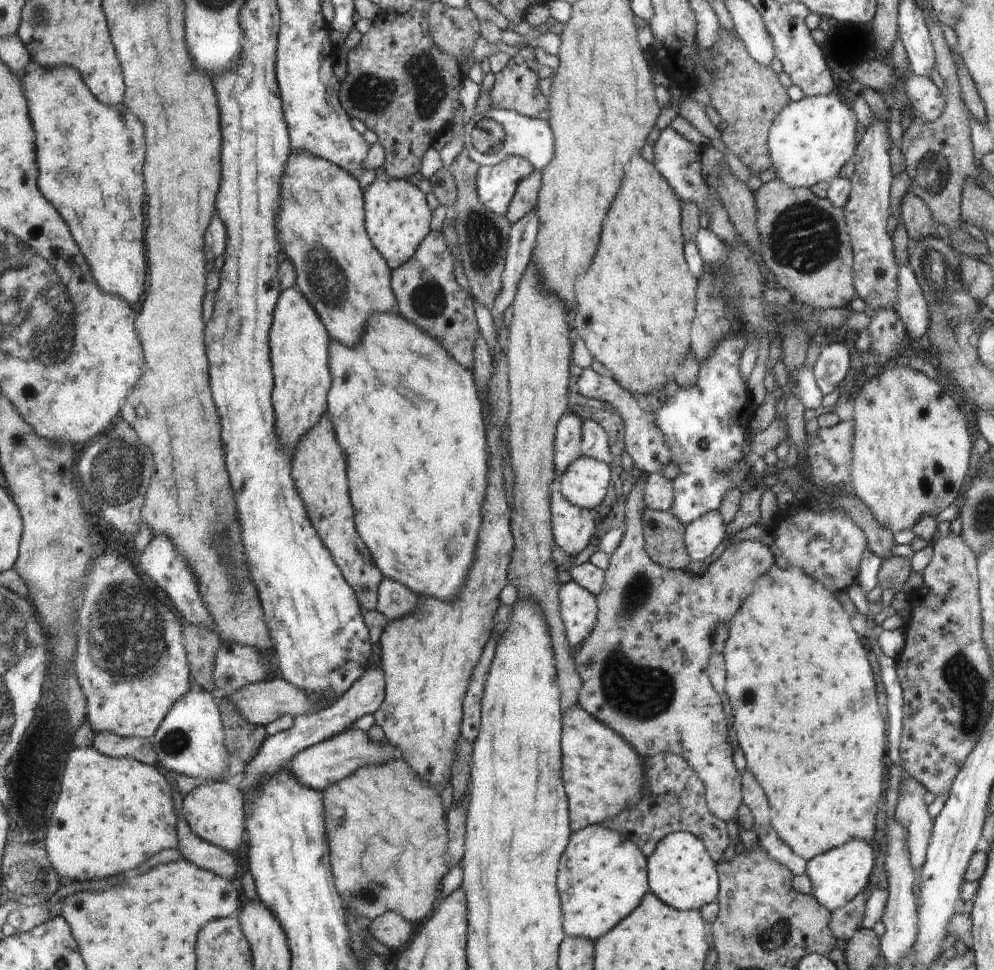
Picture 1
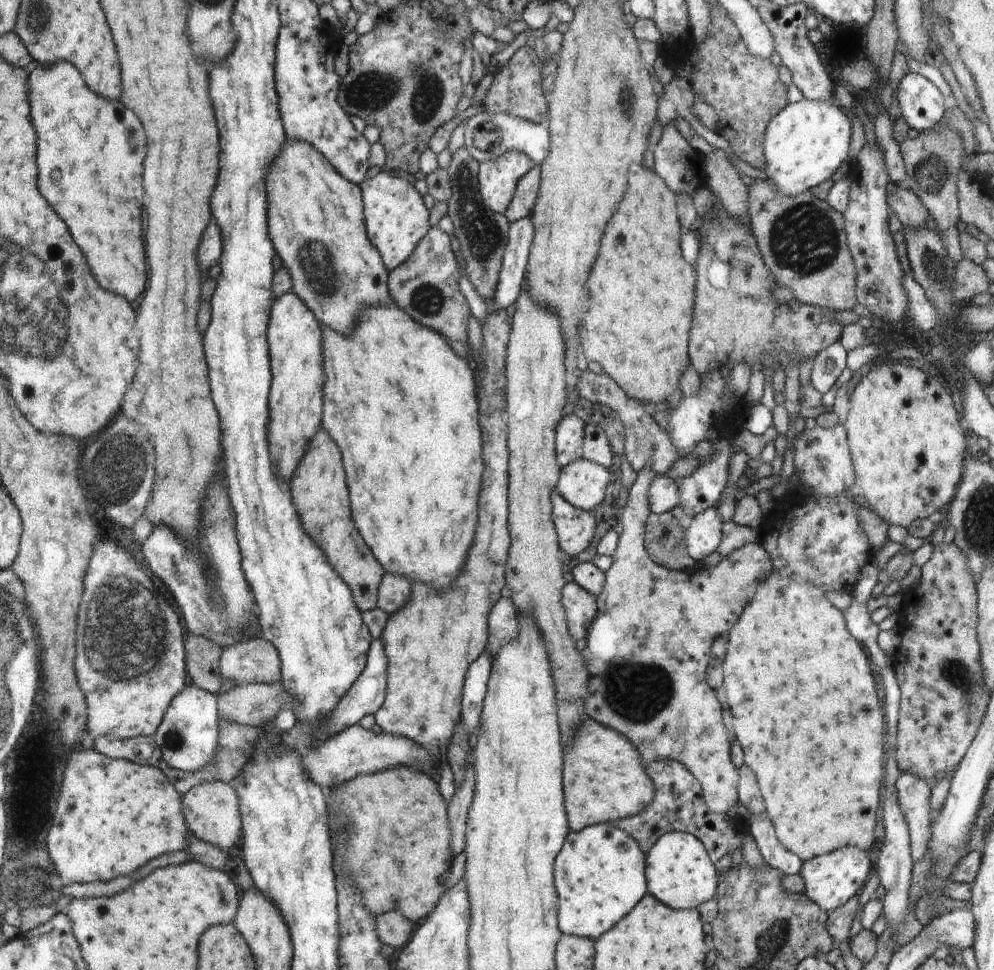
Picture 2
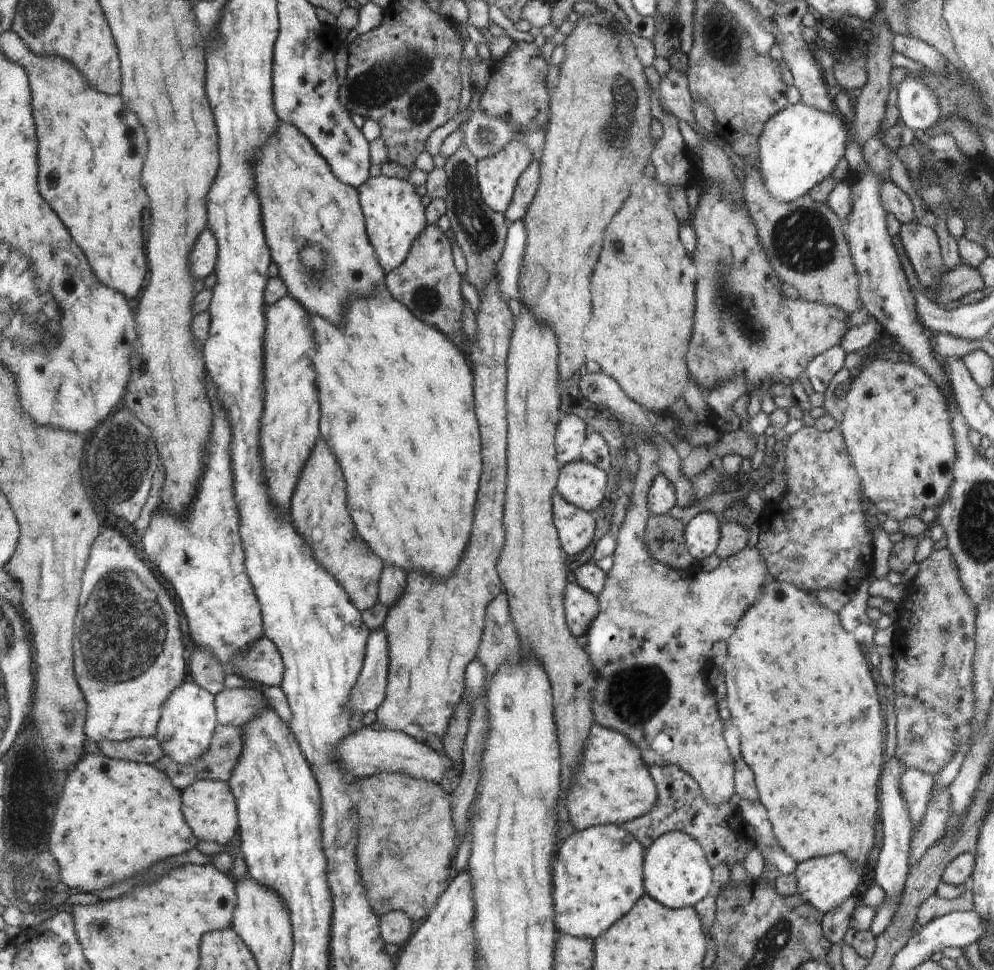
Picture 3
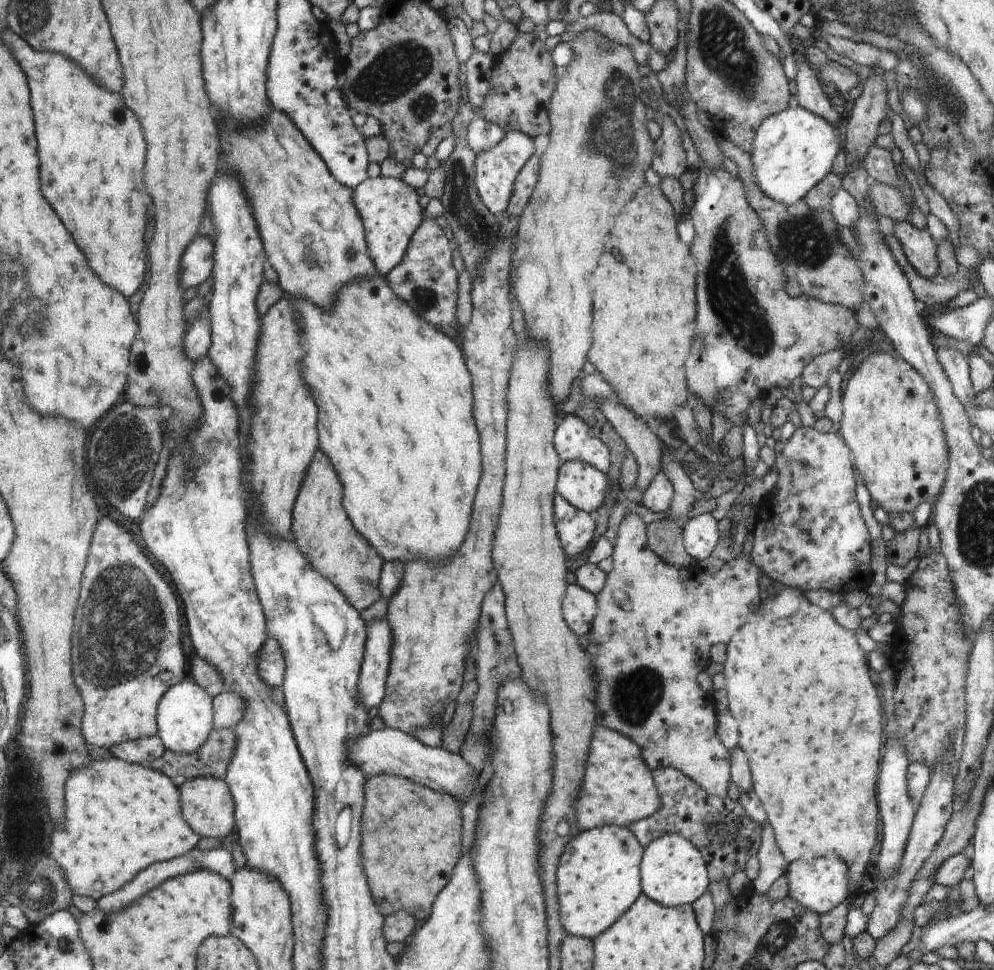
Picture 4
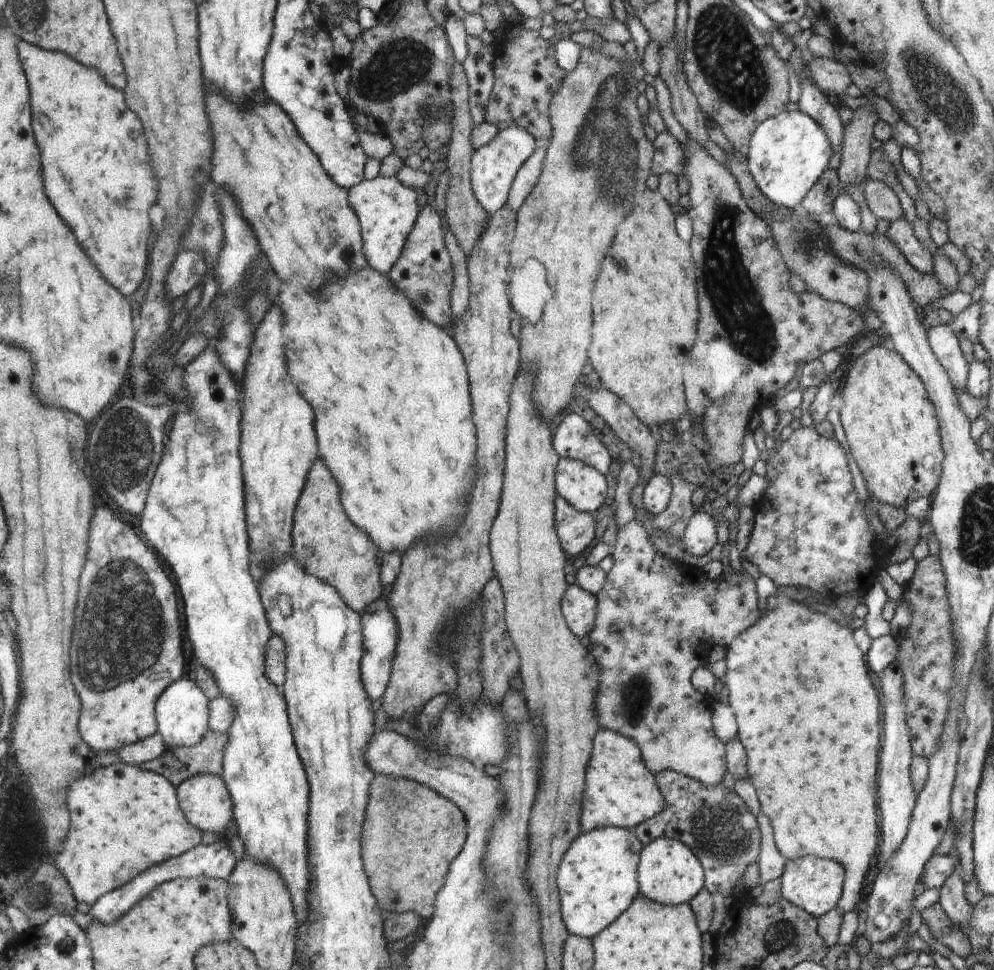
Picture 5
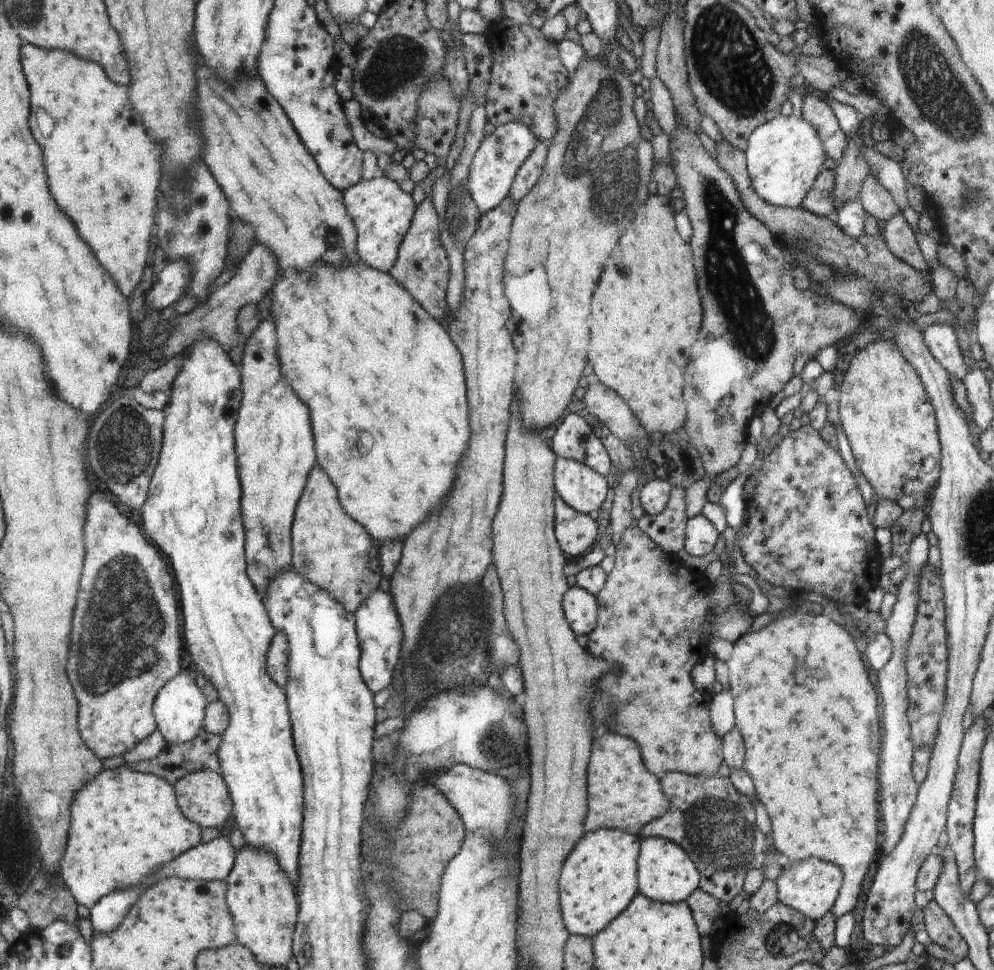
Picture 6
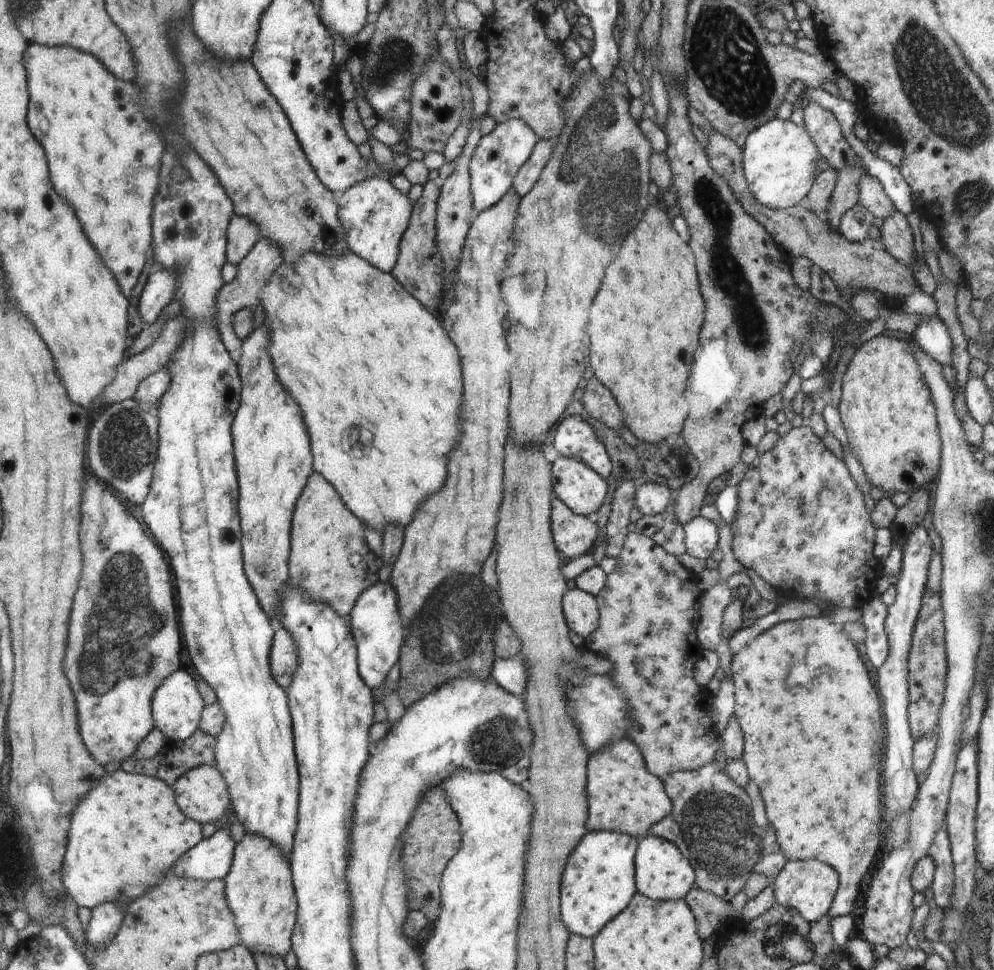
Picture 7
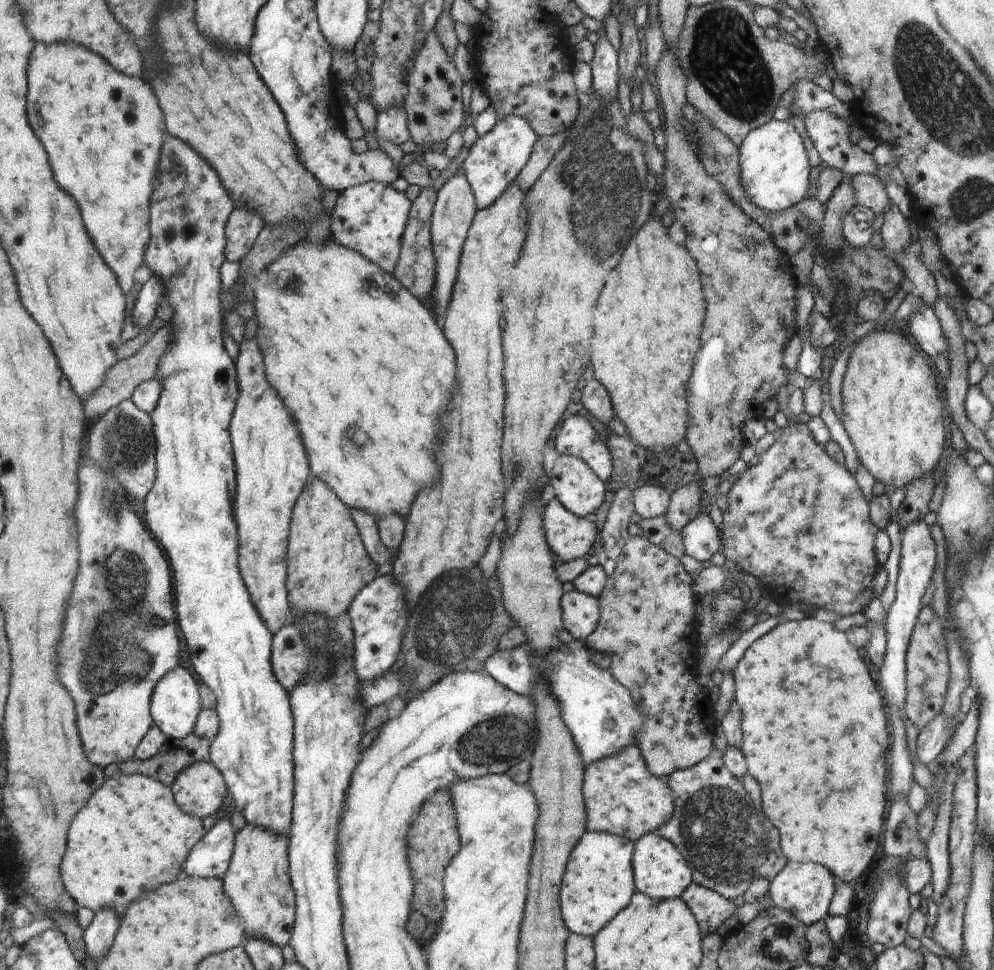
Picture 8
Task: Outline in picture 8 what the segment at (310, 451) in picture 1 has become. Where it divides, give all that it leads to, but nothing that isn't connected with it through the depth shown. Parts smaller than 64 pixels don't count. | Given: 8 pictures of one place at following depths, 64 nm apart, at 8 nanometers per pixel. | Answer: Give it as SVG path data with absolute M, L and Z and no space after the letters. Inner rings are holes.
M319 478L306 484L294 508L291 520L290 542L287 546L287 588L290 591L291 618L324 614L332 619L350 610L355 596L376 579L376 563L370 560L366 546L362 546L362 536L358 536L351 509L332 492Z

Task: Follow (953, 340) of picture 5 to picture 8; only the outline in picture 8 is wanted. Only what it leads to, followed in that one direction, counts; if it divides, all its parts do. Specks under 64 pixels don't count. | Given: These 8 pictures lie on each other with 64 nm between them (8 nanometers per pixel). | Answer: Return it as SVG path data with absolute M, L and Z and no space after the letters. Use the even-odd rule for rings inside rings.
M923 302L907 319L906 330L930 359L934 360L940 354L945 354L947 341L933 308Z

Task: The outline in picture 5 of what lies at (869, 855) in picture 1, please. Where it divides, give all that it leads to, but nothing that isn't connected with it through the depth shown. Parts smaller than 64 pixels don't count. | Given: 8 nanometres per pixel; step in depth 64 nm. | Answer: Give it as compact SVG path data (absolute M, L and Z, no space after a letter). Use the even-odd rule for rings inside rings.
M806 856L798 860L787 860L782 876L780 876L782 899L803 908L812 916L821 917L838 906L843 896L846 883L846 869L839 861Z

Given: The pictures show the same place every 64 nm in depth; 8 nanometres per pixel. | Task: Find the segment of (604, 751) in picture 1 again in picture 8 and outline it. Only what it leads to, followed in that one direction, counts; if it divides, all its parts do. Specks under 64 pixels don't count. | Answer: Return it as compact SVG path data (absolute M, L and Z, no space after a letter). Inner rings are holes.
M632 745L619 755L608 756L607 759L590 764L583 776L583 795L587 805L587 830L609 832L627 837L628 840L637 841L647 833L659 831L675 814L675 794L672 793L671 786L665 778L651 772L637 745Z

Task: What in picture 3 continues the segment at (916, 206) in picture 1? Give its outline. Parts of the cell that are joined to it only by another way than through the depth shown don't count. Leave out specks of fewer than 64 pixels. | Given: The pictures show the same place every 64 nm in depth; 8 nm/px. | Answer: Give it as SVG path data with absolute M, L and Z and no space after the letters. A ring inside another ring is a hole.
M892 181L883 182L880 196L887 213L892 213L901 224L912 223L917 218L917 201L910 200L908 194Z

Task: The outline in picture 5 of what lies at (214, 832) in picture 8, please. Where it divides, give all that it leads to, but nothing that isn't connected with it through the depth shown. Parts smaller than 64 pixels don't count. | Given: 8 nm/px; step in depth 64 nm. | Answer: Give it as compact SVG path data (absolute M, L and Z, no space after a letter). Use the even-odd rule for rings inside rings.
M220 840L210 845L201 843L190 852L156 865L155 867L150 868L150 870L143 872L142 875L137 876L131 883L104 895L103 898L92 907L90 914L93 919L100 920L100 922L112 926L114 922L122 920L136 904L140 904L144 898L153 890L156 890L161 884L180 877L191 879L207 876L208 878L224 879L228 881L230 876L234 874L238 862L238 858L236 858L236 854L232 851L229 841Z

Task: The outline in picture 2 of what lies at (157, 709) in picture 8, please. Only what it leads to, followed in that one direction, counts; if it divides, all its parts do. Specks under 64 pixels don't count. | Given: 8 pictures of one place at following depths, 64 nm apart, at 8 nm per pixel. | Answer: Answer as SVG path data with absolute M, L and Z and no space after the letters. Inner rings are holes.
M192 682L182 694L174 698L172 706L166 712L164 722L160 724L152 741L162 748L163 760L172 764L172 768L180 768L184 772L200 772L208 764L212 764L212 760L215 760L218 754L222 720L218 694L204 690Z

